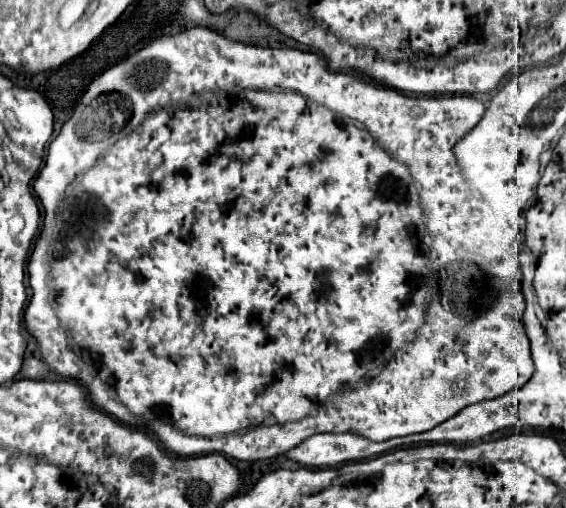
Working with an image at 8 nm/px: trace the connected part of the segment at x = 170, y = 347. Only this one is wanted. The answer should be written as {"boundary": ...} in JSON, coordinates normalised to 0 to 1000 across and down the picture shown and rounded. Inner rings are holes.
{"boundary":[[[343,53],[343,57],[336,57],[336,61],[325,61],[325,65],[318,65],[318,69],[304,69],[304,73],[283,73],[283,77],[276,77],[276,81],[269,81],[269,85],[265,85],[265,89],[261,89],[261,93],[254,93],[254,96],[247,96],[247,100],[240,100],[240,104],[237,104],[237,108],[233,108],[233,112],[226,112],[226,116],[219,116],[219,120],[216,120],[216,124],[208,124],[208,128],[201,128],[201,132],[194,132],[194,136],[191,136],[191,140],[184,140],[184,144],[180,144],[180,148],[177,148],[177,152],[173,152],[173,156],[166,156],[166,159],[163,159],[163,163],[159,163],[159,171],[155,171],[155,179],[152,179],[152,183],[148,183],[148,187],[145,187],[145,195],[141,195],[141,203],[138,203],[138,211],[134,211],[134,219],[131,219],[131,226],[127,226],[127,230],[124,230],[124,234],[120,234],[120,238],[117,238],[117,242],[113,242],[113,250],[110,250],[110,258],[106,258],[106,266],[102,266],[102,270],[99,270],[99,274],[95,274],[95,278],[92,278],[92,281],[88,281],[88,289],[85,289],[85,309],[81,309],[81,321],[78,321],[78,329],[74,329],[74,337],[71,337],[71,341],[67,341],[67,348],[64,348],[64,356],[58,356],[58,362],[57,362],[57,366],[58,366],[58,372],[60,372],[60,376],[64,376],[64,384],[67,384],[67,388],[69,388],[69,392],[71,392],[71,396],[74,396],[74,404],[78,404],[78,417],[80,417],[80,425],[78,425],[78,445],[76,445],[76,453],[74,453],[74,455],[72,455],[72,459],[71,459],[71,463],[69,463],[69,470],[67,470],[67,472],[65,472],[65,476],[64,476],[64,490],[60,490],[60,502],[57,502],[57,510],[53,510],[53,518],[49,518],[49,533],[53,533],[53,565],[57,565],[57,573],[60,573],[60,581],[57,581],[57,589],[53,589],[53,596],[49,596],[49,604],[46,604],[46,616],[42,616],[42,632],[46,632],[46,644],[49,644],[49,652],[53,652],[53,656],[57,656],[57,659],[60,659],[60,663],[64,663],[64,671],[67,671],[67,679],[71,679],[71,695],[74,695],[74,707],[78,707],[78,711],[81,711],[81,715],[85,715],[85,719],[88,719],[88,722],[92,722],[92,726],[95,726],[95,730],[99,730],[99,736],[101,736],[101,740],[102,740],[102,742],[106,742],[106,744],[111,744],[111,746],[118,746],[118,742],[120,742],[120,746],[134,746],[134,750],[141,750],[141,754],[145,754],[145,758],[152,758],[152,762],[155,762],[155,774],[159,774],[159,785],[163,785],[163,789],[166,789],[166,797],[173,797],[173,801],[177,801],[177,805],[184,805],[184,809],[187,809],[187,813],[191,813],[191,817],[201,817],[201,821],[208,821],[208,825],[212,825],[212,829],[219,829],[219,833],[223,833],[223,837],[237,837],[237,841],[240,841],[240,837],[247,837],[247,833],[244,833],[244,821],[240,821],[240,817],[251,817],[251,821],[254,821],[254,825],[258,825],[258,829],[269,829],[269,837],[261,837],[261,833],[258,833],[258,837],[251,837],[251,841],[258,841],[258,844],[261,844],[261,848],[269,848],[269,852],[272,852],[272,856],[276,856],[276,860],[279,860],[279,868],[283,868],[283,872],[286,872],[286,880],[290,880],[290,884],[293,884],[293,888],[300,888],[300,892],[311,892],[311,896],[322,896],[322,900],[339,900],[339,896],[364,896],[364,892],[392,892],[392,896],[399,896],[399,900],[406,900],[406,904],[420,904],[420,907],[456,907],[456,904],[477,904],[477,900],[491,900],[491,896],[502,896],[502,892],[505,892],[505,888],[512,888],[512,884],[519,884],[519,880],[523,880],[523,876],[530,876],[530,872],[534,872],[534,868],[541,868],[541,864],[544,864],[544,860],[551,860],[551,856],[558,856],[558,852],[608,852],[608,848],[622,848],[622,852],[633,852],[633,856],[640,856],[640,860],[650,860],[650,864],[657,864],[657,868],[682,868],[682,864],[693,864],[693,860],[714,860],[714,856],[728,856],[728,852],[749,852],[749,848],[760,848],[760,844],[767,844],[767,841],[770,841],[770,837],[777,837],[777,833],[784,833],[784,829],[792,829],[792,825],[795,825],[795,821],[802,821],[802,817],[809,817],[809,813],[813,813],[813,809],[816,809],[816,805],[820,805],[820,801],[827,801],[827,797],[837,797],[837,793],[845,793],[845,789],[855,789],[855,785],[876,785],[876,781],[880,781],[880,778],[890,778],[890,774],[898,774],[898,770],[905,770],[905,766],[912,766],[912,762],[919,762],[919,758],[926,758],[926,754],[929,754],[929,750],[933,750],[933,746],[936,746],[936,742],[940,742],[940,730],[943,730],[943,719],[940,719],[940,707],[936,707],[936,671],[933,671],[933,663],[929,663],[929,652],[926,652],[926,640],[922,640],[922,632],[919,632],[919,628],[912,628],[912,624],[908,624],[908,600],[905,600],[905,581],[908,581],[908,569],[905,569],[905,565],[901,565],[901,557],[898,557],[898,553],[894,553],[894,549],[890,549],[890,545],[894,545],[894,537],[890,537],[890,533],[770,533],[770,522],[784,522],[784,514],[802,514],[802,518],[837,518],[837,522],[894,522],[894,510],[898,510],[898,502],[905,502],[905,490],[908,490],[908,482],[905,482],[905,478],[908,478],[908,470],[912,470],[912,467],[905,467],[905,459],[901,459],[901,447],[898,447],[898,439],[894,439],[894,435],[890,435],[890,431],[887,431],[887,427],[880,427],[880,423],[876,423],[876,419],[873,419],[873,411],[869,411],[869,407],[866,407],[866,404],[862,404],[862,400],[859,400],[859,396],[855,396],[855,392],[852,392],[852,384],[848,384],[848,380],[845,380],[845,376],[841,376],[841,372],[837,372],[837,368],[834,368],[834,364],[830,364],[830,360],[827,360],[827,352],[823,352],[823,348],[820,348],[820,341],[816,341],[816,333],[813,333],[813,329],[809,329],[809,321],[806,321],[806,313],[802,313],[802,301],[799,301],[799,289],[802,289],[802,285],[806,285],[806,281],[809,281],[809,278],[813,278],[813,274],[816,274],[816,270],[820,270],[820,266],[823,266],[823,262],[827,262],[827,258],[830,258],[830,254],[834,254],[834,250],[841,250],[841,242],[845,242],[845,238],[848,238],[848,230],[852,230],[852,226],[855,226],[855,215],[859,215],[859,211],[855,211],[855,203],[852,203],[852,199],[848,199],[848,195],[841,195],[841,191],[834,191],[834,187],[813,187],[813,191],[721,191],[721,187],[714,187],[714,183],[703,183],[703,179],[700,179],[700,175],[693,175],[693,171],[675,171],[675,167],[671,167],[671,163],[661,163],[661,159],[657,159],[657,156],[650,156],[650,152],[643,152],[643,148],[640,148],[640,152],[636,152],[636,148],[629,148],[629,144],[625,144],[625,140],[622,140],[622,144],[611,144],[611,140],[587,140],[587,136],[580,136],[580,132],[576,132],[576,120],[572,120],[572,116],[569,116],[569,112],[565,112],[565,108],[555,108],[555,104],[541,104],[541,100],[527,100],[527,96],[466,96],[466,93],[449,93],[449,89],[431,89],[431,85],[417,85],[417,81],[406,81],[406,77],[399,77],[399,73],[392,73],[392,69],[385,69],[385,65],[378,65],[378,61],[371,61],[371,57],[360,57],[360,53]],[[445,175],[509,175],[509,179],[519,179],[519,183],[509,183],[509,179],[445,179]],[[154,384],[155,384],[155,386],[157,386],[157,388],[171,388],[171,390],[173,390],[173,392],[177,392],[177,400],[180,400],[180,404],[184,404],[184,407],[187,407],[187,415],[191,415],[191,423],[187,423],[187,431],[184,431],[184,439],[177,439],[177,447],[173,447],[173,455],[170,455],[170,451],[163,451],[163,455],[155,455],[155,459],[152,459],[152,455],[124,455],[124,447],[120,447],[120,451],[117,451],[117,449],[115,449],[115,441],[117,441],[117,437],[118,437],[118,435],[120,435],[120,433],[122,433],[122,431],[124,431],[124,425],[125,425],[125,413],[127,413],[127,409],[125,409],[125,400],[131,400],[131,398],[134,398],[134,396],[136,396],[136,394],[143,394],[143,396],[152,396],[152,394],[154,394]],[[742,411],[746,411],[746,413],[747,413],[747,427],[749,427],[749,439],[751,439],[751,447],[753,447],[753,449],[751,449],[751,451],[749,451],[749,455],[747,455],[747,457],[746,457],[746,459],[744,459],[744,463],[742,463],[742,465],[740,465],[740,469],[742,469],[742,474],[744,474],[744,476],[742,476],[742,478],[739,478],[739,467],[735,467],[735,451],[739,451],[739,443],[742,443],[742,439],[746,439],[746,415],[742,415]],[[765,535],[774,535],[774,567],[772,567],[772,569],[769,569],[769,573],[767,573],[767,561],[765,561],[765,559],[763,559],[763,557],[761,557],[761,553],[760,553],[760,551],[758,551],[758,549],[756,549],[756,547],[760,547],[760,545],[761,545],[761,543],[763,543],[763,537],[765,537]],[[724,537],[756,537],[756,541],[753,541],[753,559],[754,559],[754,563],[756,563],[756,567],[758,567],[758,575],[756,575],[756,579],[754,579],[754,585],[753,585],[753,596],[754,596],[754,612],[753,612],[753,620],[749,620],[749,636],[747,636],[747,640],[746,640],[746,644],[742,644],[742,648],[739,648],[739,652],[735,652],[735,663],[714,663],[714,671],[710,671],[710,679],[700,679],[700,683],[707,683],[707,687],[696,687],[696,683],[693,683],[693,679],[696,679],[696,675],[693,675],[693,671],[689,671],[689,659],[686,659],[686,656],[693,656],[693,652],[696,652],[696,648],[703,648],[703,644],[707,644],[707,634],[708,634],[708,632],[710,632],[710,628],[708,628],[708,626],[710,626],[710,624],[707,624],[707,620],[710,620],[710,616],[714,616],[714,581],[721,581],[721,565],[724,565],[724,549],[721,549],[721,541],[724,541]],[[675,620],[691,620],[691,624],[689,624],[689,640],[682,640],[682,636],[675,636]],[[152,695],[163,695],[163,703],[170,703],[170,695],[177,695],[177,699],[180,699],[180,734],[184,734],[184,742],[191,742],[191,746],[194,746],[194,750],[198,750],[198,758],[201,758],[201,766],[205,766],[205,778],[208,778],[208,785],[212,785],[212,789],[216,789],[216,793],[212,793],[212,789],[205,789],[205,778],[201,778],[201,774],[198,774],[198,766],[194,766],[194,762],[191,762],[191,758],[187,758],[187,754],[184,754],[184,750],[180,750],[180,746],[177,746],[177,742],[173,742],[173,734],[170,734],[170,726],[166,726],[166,722],[170,722],[170,715],[166,715],[166,719],[152,719],[152,715],[148,715],[148,711],[145,711],[145,707],[148,707],[148,703],[152,703]],[[615,766],[622,766],[622,774],[608,774],[608,781],[587,781],[587,778],[594,778],[594,774],[604,774],[604,770],[615,770]]]}

